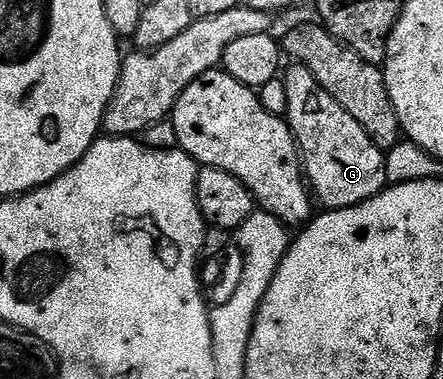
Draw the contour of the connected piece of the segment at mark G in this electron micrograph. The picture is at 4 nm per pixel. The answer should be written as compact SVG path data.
M294 61L285 68L284 89L288 89L288 109L284 118L298 145L313 198L317 202L319 199L323 208L339 211L360 205L381 193L388 183L386 157L383 148L375 145L360 121L345 111L332 93L322 88L303 63Z

